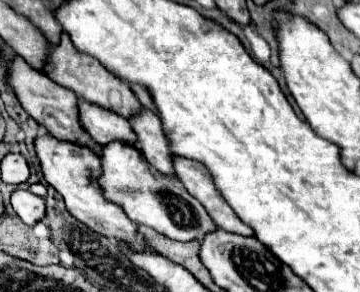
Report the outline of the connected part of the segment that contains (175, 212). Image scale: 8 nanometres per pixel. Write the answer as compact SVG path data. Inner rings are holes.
M111 142L103 146L101 168L103 176L99 178L99 182L105 198L117 202L133 222L151 226L159 234L179 242L201 242L205 234L217 230L217 224L207 214L205 206L195 200L175 176L163 176L159 170L153 170L153 166L145 162L143 154L137 148L123 142Z

